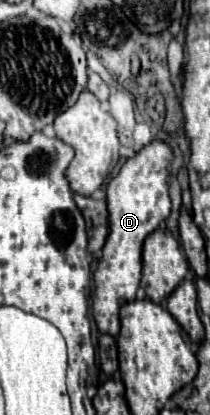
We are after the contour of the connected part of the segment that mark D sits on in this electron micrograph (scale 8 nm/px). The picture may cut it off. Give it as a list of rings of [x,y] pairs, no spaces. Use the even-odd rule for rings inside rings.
[[[154,140],[144,146],[136,156],[128,158],[120,174],[106,185],[108,202],[108,238],[102,248],[102,260],[94,274],[96,296],[92,302],[92,314],[102,334],[116,336],[120,332],[118,312],[120,306],[136,296],[142,272],[142,242],[158,228],[158,224],[170,214],[168,198],[168,160],[172,150],[168,144]]]

